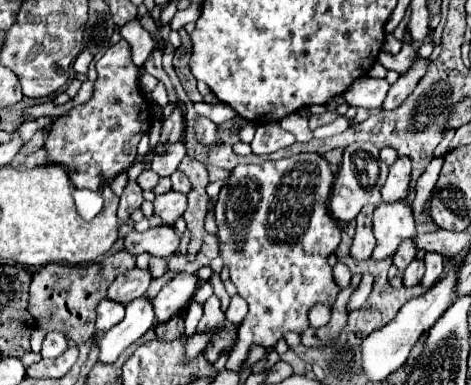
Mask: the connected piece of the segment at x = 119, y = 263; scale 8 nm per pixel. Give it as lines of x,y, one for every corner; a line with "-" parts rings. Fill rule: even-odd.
125,251
113,253
99,263
91,263
89,267
63,267
59,263
39,269
33,275
29,287
29,313
35,323
43,331
59,331
71,343
79,345
95,337
95,309
105,299
105,291
113,283
113,279
135,267
135,257
125,255

